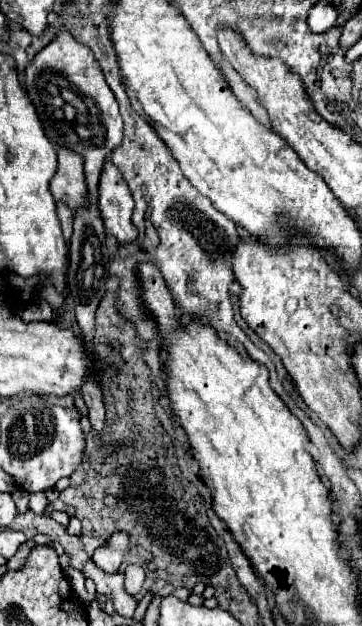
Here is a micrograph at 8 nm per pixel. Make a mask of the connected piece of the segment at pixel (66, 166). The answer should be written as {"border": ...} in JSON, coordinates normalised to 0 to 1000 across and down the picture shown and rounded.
{"border":[[[157,233],[157,249],[163,249],[163,265],[152,281],[141,284],[141,310],[152,319],[185,323],[202,335],[235,326],[235,278],[229,278],[229,252],[180,236]]]}

